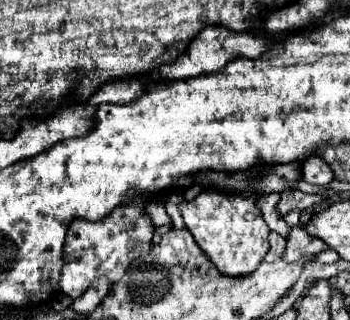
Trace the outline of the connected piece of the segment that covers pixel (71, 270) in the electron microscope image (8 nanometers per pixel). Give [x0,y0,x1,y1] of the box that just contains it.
[59,197,157,299]

